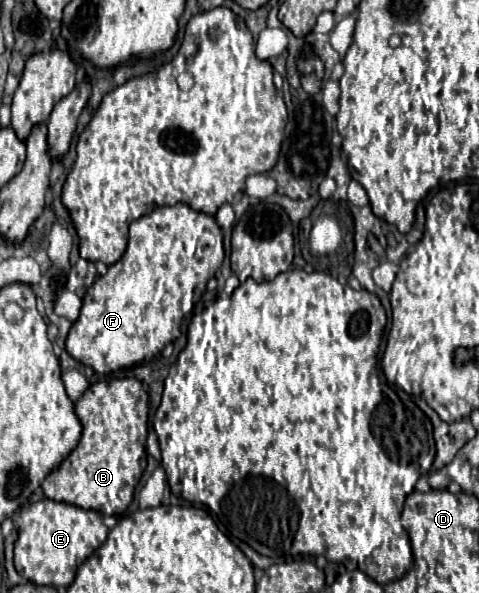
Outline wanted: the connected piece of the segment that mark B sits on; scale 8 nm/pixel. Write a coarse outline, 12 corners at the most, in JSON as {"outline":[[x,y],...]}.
{"outline":[[103,380],[75,402],[51,500],[121,516],[147,468],[147,392]]}

